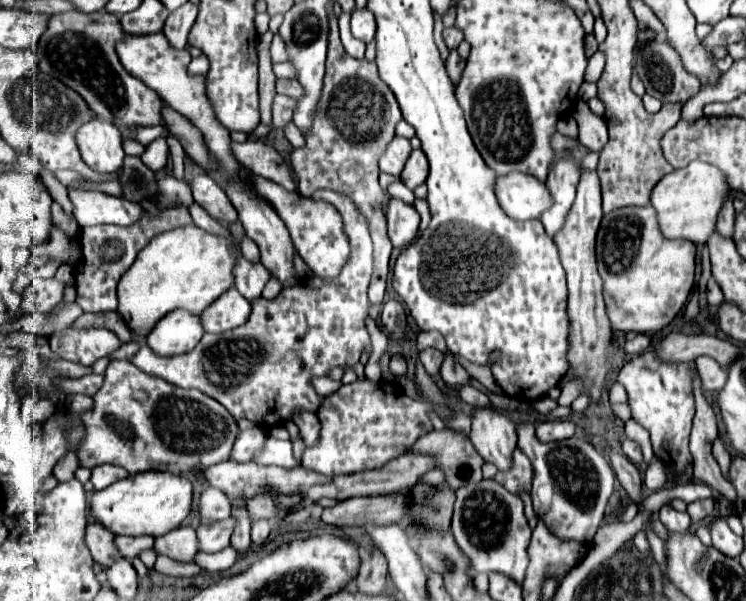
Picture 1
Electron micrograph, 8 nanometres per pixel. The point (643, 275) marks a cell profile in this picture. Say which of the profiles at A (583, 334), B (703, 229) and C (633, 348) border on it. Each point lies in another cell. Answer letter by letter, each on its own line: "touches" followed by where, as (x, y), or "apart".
A: touches (601, 277)
B: touches (661, 231)
C: touches (640, 333)

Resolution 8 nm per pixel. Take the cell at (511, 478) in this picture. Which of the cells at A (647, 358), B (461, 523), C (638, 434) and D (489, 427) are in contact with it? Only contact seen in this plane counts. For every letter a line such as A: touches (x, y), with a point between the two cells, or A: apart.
A: apart
B: touches (504, 486)
C: apart
D: touches (512, 462)

